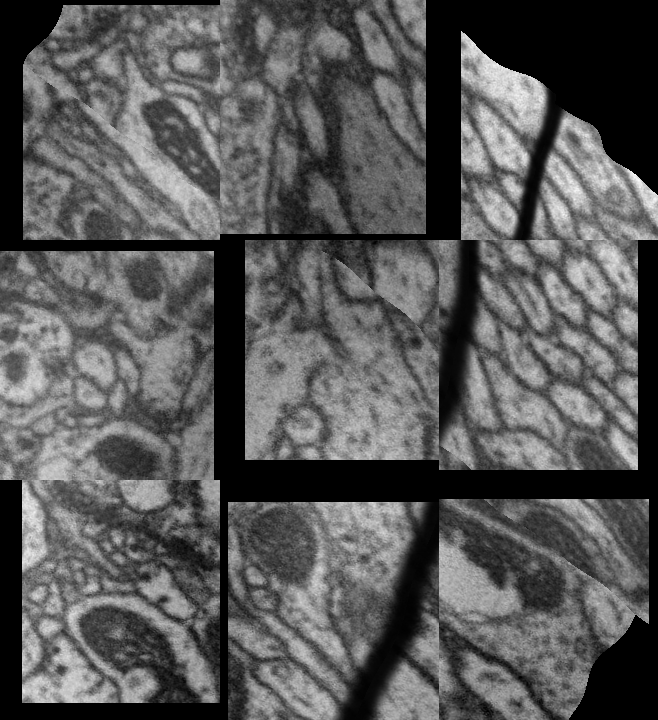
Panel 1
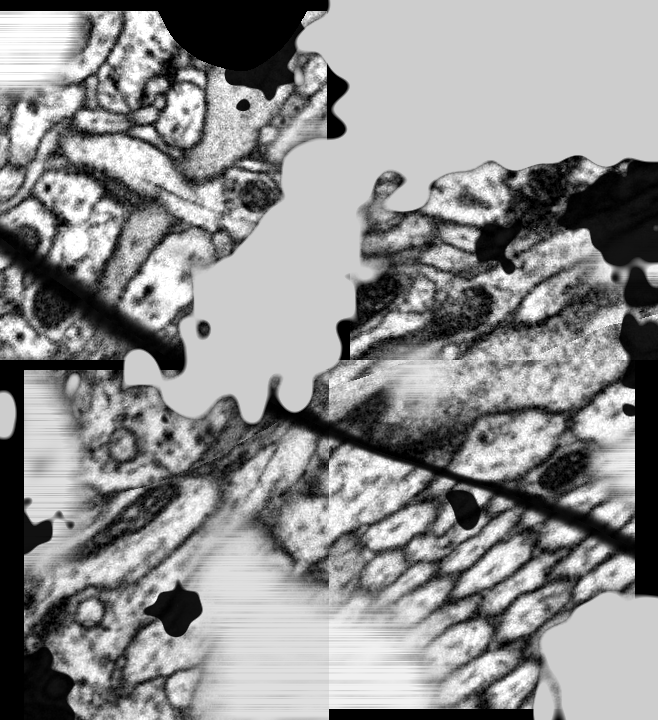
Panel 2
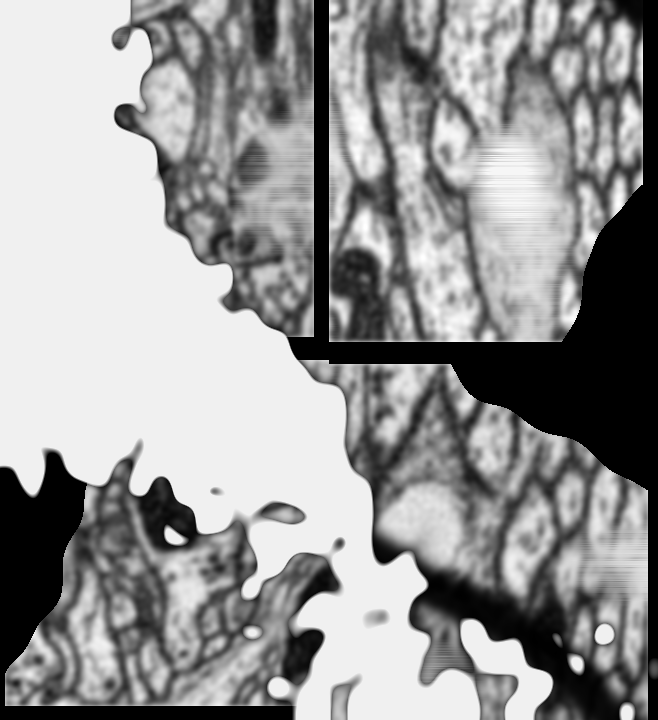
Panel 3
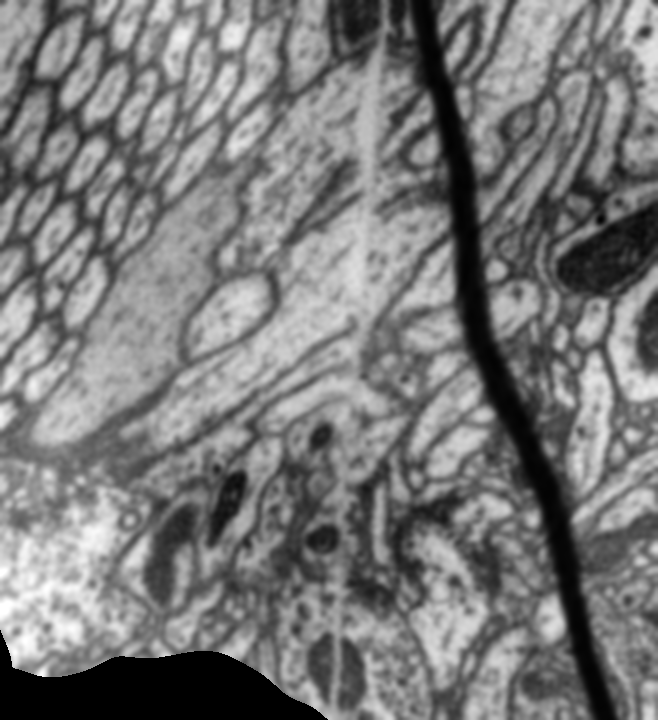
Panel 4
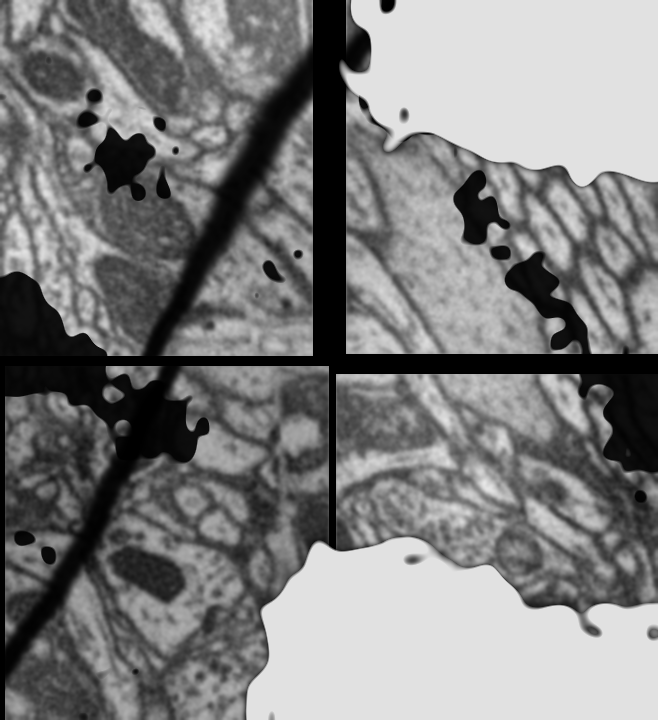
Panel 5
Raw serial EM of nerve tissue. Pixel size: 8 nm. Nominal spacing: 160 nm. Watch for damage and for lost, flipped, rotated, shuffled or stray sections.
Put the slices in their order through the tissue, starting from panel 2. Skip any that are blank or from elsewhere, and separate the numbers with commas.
2, 3, 4, 1, 5

